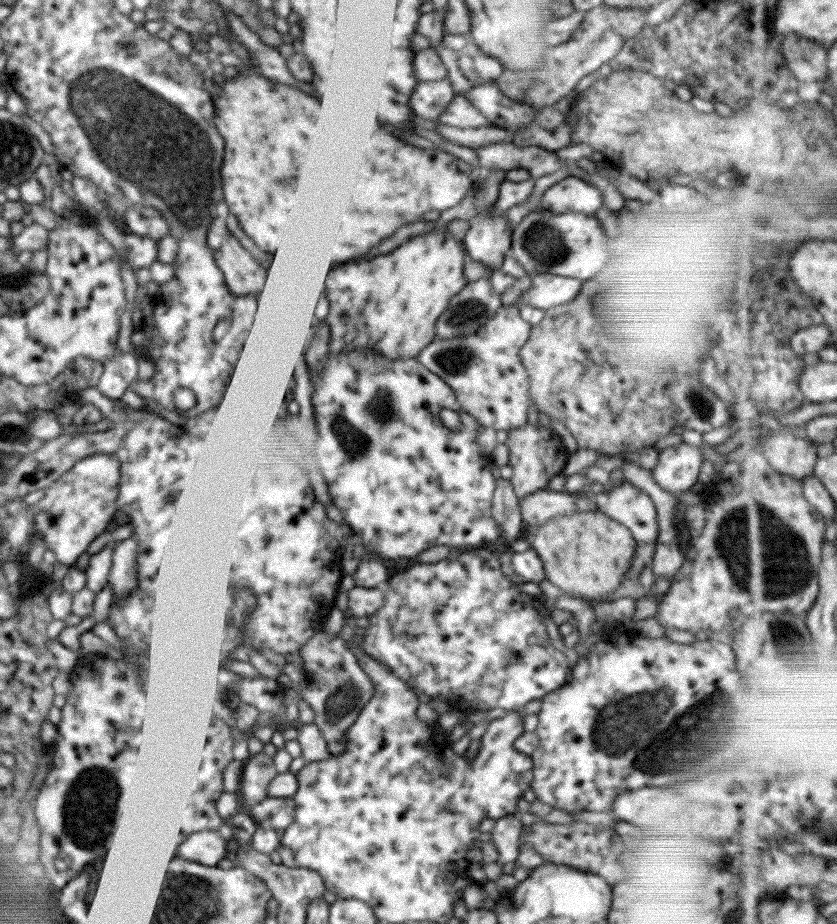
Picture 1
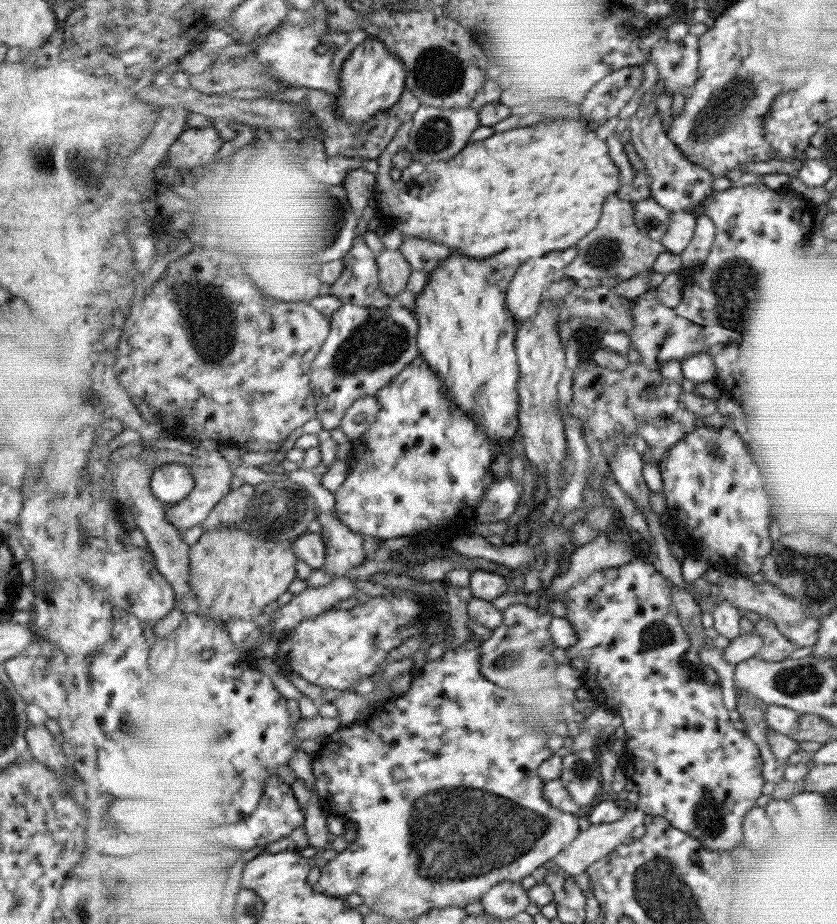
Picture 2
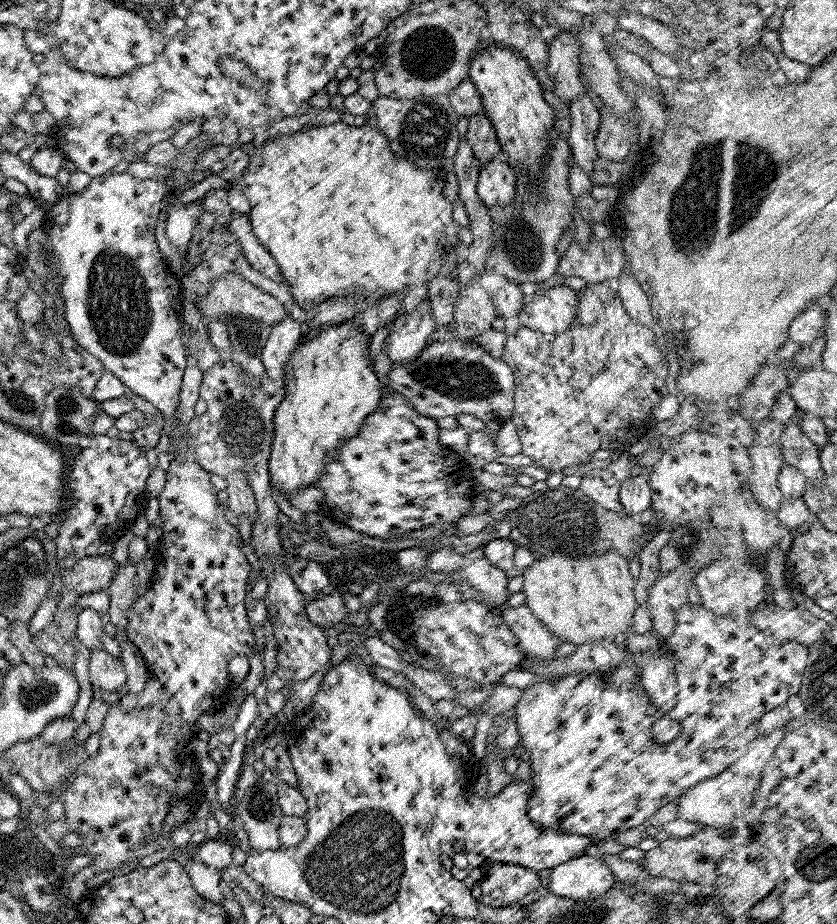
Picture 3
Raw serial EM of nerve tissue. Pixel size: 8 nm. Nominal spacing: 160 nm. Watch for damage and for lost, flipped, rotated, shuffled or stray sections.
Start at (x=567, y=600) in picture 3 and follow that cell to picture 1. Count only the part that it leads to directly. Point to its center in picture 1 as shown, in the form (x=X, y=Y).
(x=588, y=555)

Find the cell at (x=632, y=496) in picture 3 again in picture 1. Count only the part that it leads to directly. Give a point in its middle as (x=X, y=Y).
(x=677, y=466)

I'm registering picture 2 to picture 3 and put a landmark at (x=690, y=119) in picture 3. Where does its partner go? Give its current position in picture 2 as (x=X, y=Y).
(x=100, y=104)

